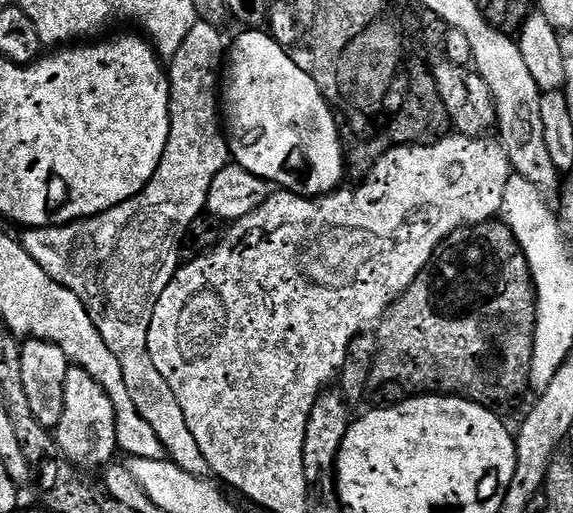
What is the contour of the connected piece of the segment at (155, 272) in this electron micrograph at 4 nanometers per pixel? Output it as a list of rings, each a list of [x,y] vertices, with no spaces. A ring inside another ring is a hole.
[[[197,20],[196,25],[190,27],[190,35],[186,35],[182,47],[178,47],[170,59],[166,69],[170,87],[170,135],[166,139],[166,151],[158,163],[158,171],[154,171],[148,186],[137,197],[131,197],[96,217],[84,217],[80,221],[71,221],[69,225],[24,229],[22,233],[22,244],[30,259],[34,259],[34,263],[38,263],[50,279],[74,291],[74,295],[82,299],[94,327],[98,327],[102,339],[106,339],[106,347],[110,347],[110,351],[114,351],[114,359],[122,363],[126,391],[130,391],[130,399],[134,399],[134,407],[138,407],[142,419],[146,419],[146,423],[154,427],[158,439],[162,439],[167,460],[182,467],[182,471],[190,471],[190,475],[195,477],[208,477],[210,470],[202,455],[202,447],[198,447],[190,427],[186,427],[186,415],[182,415],[182,407],[178,407],[178,399],[174,399],[170,383],[162,379],[158,367],[154,367],[154,359],[150,359],[148,332],[158,299],[162,299],[162,291],[170,287],[176,270],[182,264],[180,244],[185,244],[194,219],[208,208],[210,183],[214,183],[214,175],[230,163],[230,142],[222,128],[220,92],[222,70],[226,65],[226,41],[224,45],[220,32],[221,26]]]

